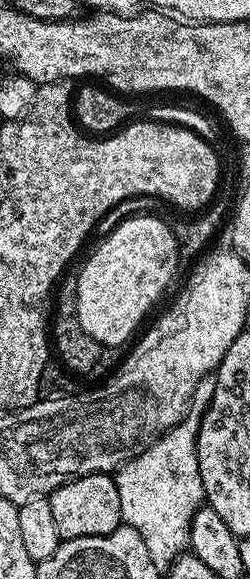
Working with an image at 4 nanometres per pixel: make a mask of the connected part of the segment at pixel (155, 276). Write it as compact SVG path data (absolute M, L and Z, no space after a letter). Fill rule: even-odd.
M130 217L127 221L120 222L95 247L94 254L83 263L82 270L79 271L78 277L76 276L80 327L84 327L84 331L88 331L88 335L92 335L92 339L96 339L104 347L122 344L125 346L147 320L146 312L165 295L177 269L178 241L174 238L173 231L160 218Z

